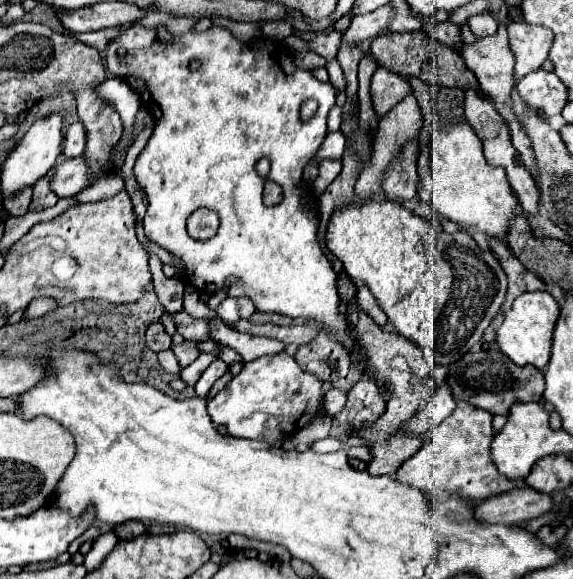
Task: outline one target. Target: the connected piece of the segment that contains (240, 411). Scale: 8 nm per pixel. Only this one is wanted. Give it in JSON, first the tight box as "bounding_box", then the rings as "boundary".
{"bounding_box":[208,353,322,443],"boundary":[[[276,353],[244,363],[244,369],[208,403],[208,415],[216,425],[224,425],[232,437],[278,443],[290,437],[294,429],[316,421],[322,401],[322,381],[302,371],[288,353]]]}

